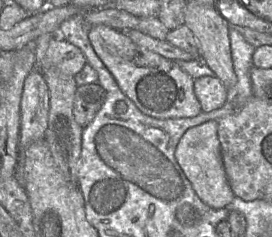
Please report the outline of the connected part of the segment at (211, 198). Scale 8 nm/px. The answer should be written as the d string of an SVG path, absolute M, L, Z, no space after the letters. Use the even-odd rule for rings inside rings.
M208 120L189 128L180 138L175 150L176 161L195 193L206 205L214 209L227 207L235 196L225 173L217 126L216 120Z

